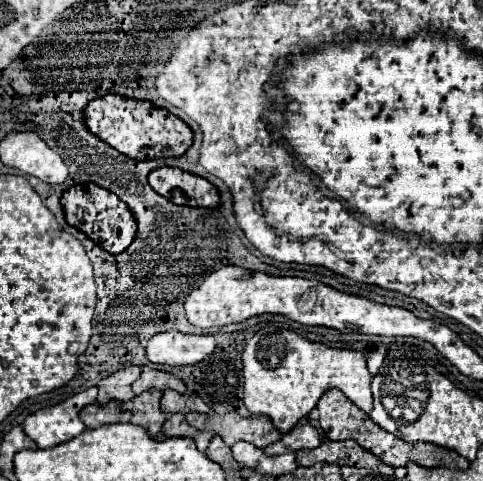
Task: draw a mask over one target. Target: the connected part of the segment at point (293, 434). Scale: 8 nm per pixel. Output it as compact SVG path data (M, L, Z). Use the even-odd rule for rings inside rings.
M298 422L290 432L286 432L278 442L270 444L268 448L264 448L264 452L268 456L272 454L284 454L286 450L296 452L300 448L316 448L320 444L320 434L318 430L308 424L308 422Z

